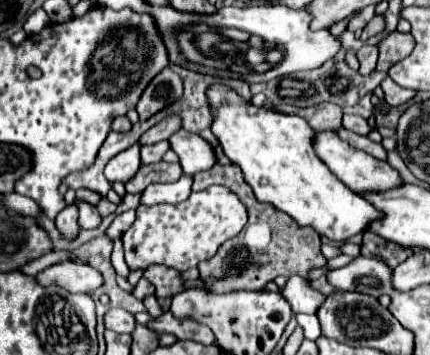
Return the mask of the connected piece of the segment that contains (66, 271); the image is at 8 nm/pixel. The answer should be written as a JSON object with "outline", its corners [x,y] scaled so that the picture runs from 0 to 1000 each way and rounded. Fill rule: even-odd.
{"outline":[[[137,738],[81,777],[95,806],[142,806],[156,823],[216,823],[240,800],[235,772],[193,738]]]}

